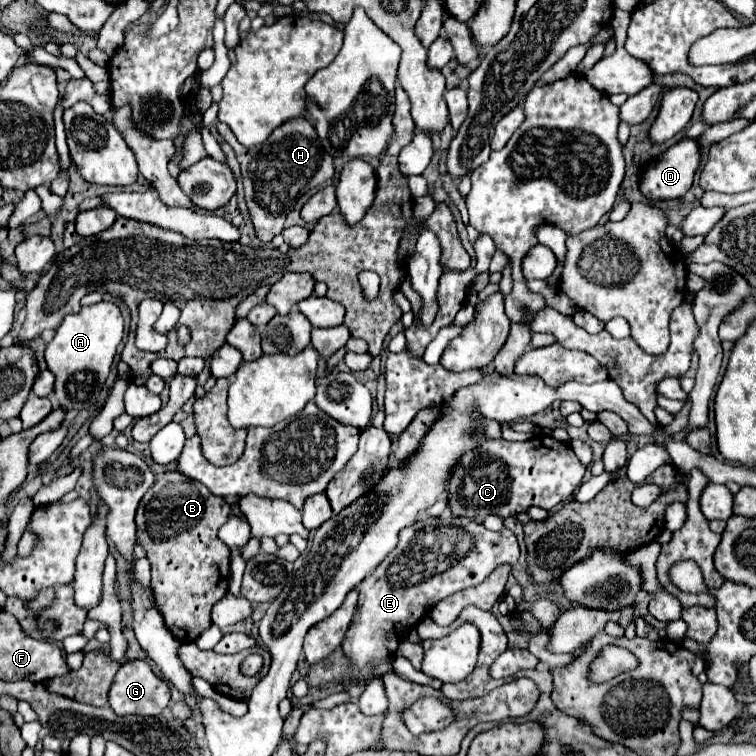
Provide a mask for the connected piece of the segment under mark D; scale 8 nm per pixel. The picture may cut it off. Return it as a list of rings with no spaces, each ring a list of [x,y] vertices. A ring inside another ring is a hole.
[[[682,139],[672,145],[658,159],[650,161],[640,191],[650,199],[678,199],[692,187],[696,169],[700,167],[700,143],[698,139]]]

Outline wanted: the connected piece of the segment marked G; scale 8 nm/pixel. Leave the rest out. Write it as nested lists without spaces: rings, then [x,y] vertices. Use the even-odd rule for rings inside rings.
[[[134,659],[134,661],[126,661],[126,663],[120,665],[120,669],[118,669],[116,677],[114,677],[114,683],[110,687],[108,699],[110,699],[110,707],[118,715],[150,715],[150,717],[158,717],[170,705],[170,685],[168,685],[168,681],[156,677],[146,661]]]

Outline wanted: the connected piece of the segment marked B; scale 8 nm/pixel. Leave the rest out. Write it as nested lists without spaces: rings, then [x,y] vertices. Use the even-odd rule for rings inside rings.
[[[174,469],[158,475],[156,483],[146,491],[136,511],[138,543],[144,547],[152,565],[152,589],[156,607],[164,615],[166,627],[172,631],[172,635],[176,635],[176,639],[182,639],[182,643],[198,639],[198,635],[212,625],[210,609],[228,593],[230,549],[218,539],[218,529],[228,521],[230,511],[232,509],[224,499],[212,495],[202,483],[184,479],[184,475]]]

